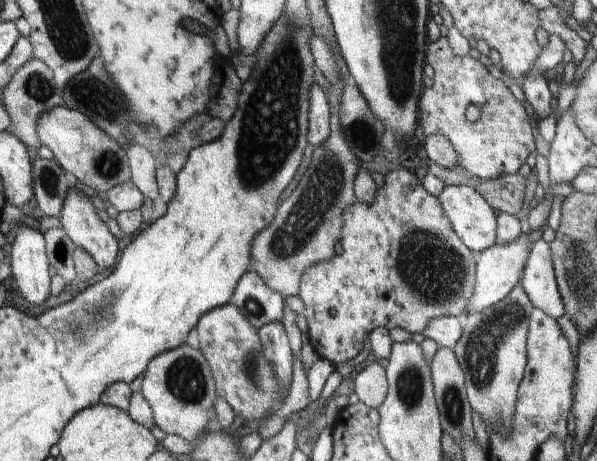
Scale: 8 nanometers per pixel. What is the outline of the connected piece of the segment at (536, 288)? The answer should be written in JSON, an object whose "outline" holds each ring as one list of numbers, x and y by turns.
{"outline":[[543,239,532,243,520,284,533,308,539,308,554,320,566,314,555,279,551,246]]}

